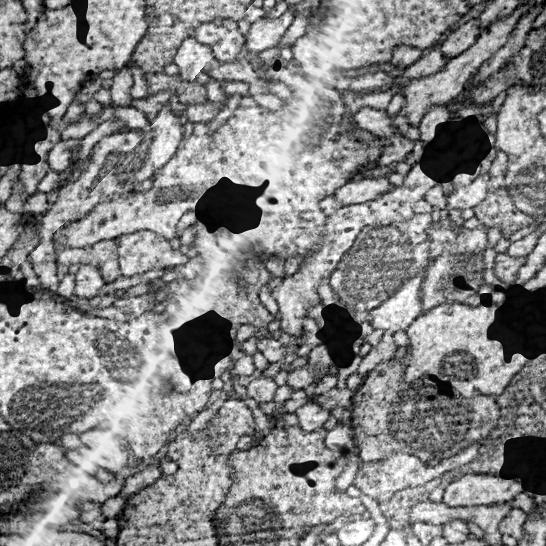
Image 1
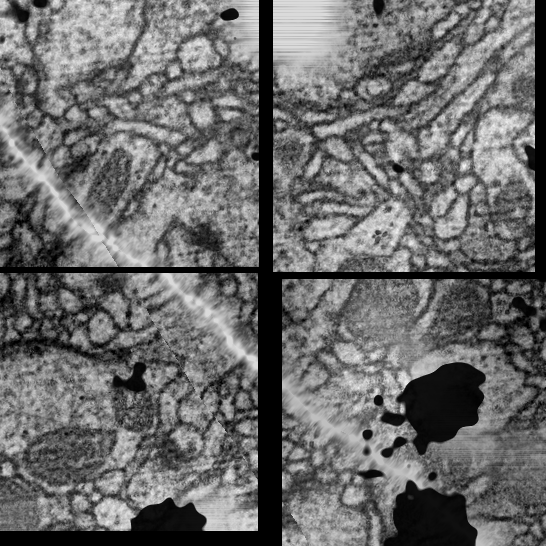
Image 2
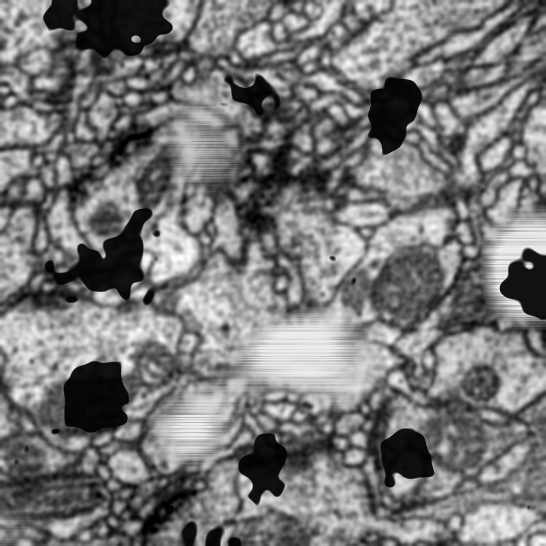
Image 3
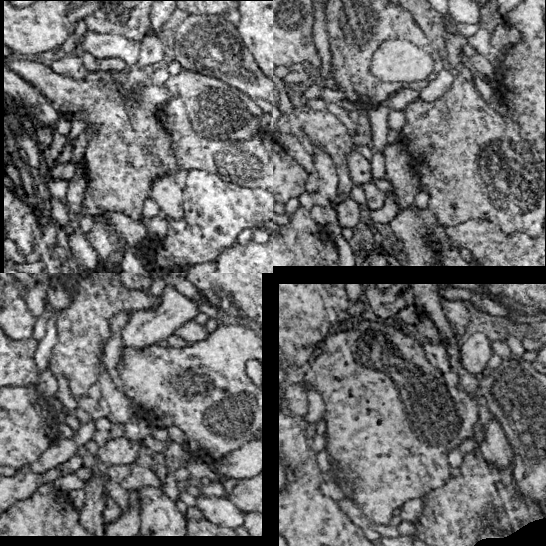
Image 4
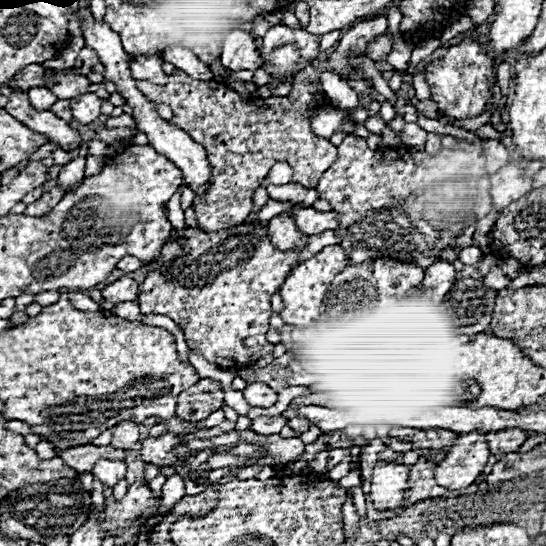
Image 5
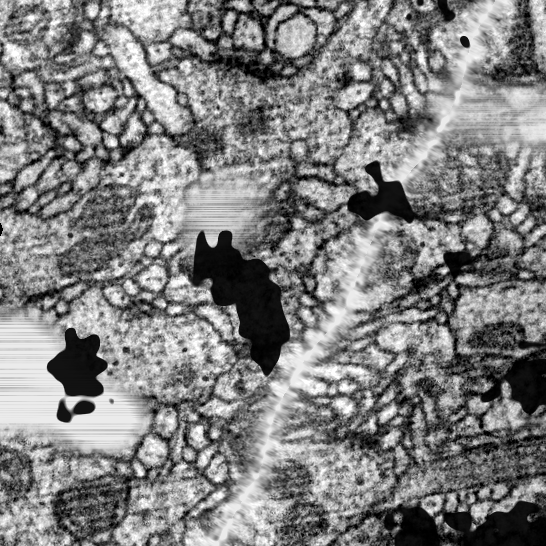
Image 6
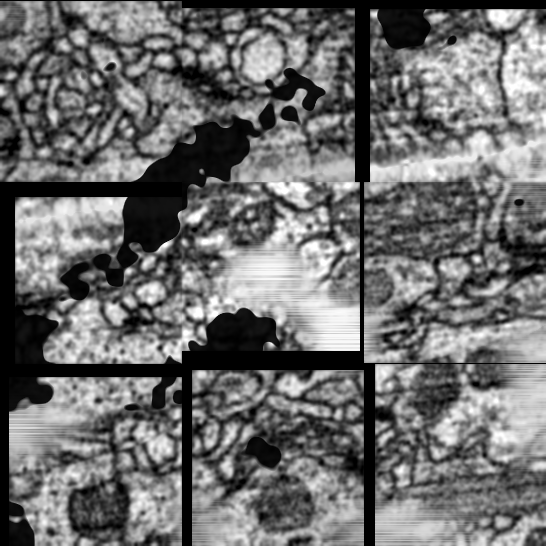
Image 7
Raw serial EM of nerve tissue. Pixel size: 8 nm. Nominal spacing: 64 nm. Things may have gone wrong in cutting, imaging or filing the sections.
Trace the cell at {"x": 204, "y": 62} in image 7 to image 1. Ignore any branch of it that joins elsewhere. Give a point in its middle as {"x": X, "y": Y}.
{"x": 196, "y": 62}

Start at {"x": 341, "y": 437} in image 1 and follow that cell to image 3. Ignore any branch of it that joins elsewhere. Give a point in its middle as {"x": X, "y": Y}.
{"x": 353, "y": 457}

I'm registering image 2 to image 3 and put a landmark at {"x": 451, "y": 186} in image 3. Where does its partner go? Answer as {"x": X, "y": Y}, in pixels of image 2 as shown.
{"x": 401, "y": 196}

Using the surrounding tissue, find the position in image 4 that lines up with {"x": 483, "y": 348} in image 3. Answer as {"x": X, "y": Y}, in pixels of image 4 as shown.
{"x": 264, "y": 29}

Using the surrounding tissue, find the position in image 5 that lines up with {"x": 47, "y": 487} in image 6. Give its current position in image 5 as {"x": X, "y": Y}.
{"x": 4, "y": 489}

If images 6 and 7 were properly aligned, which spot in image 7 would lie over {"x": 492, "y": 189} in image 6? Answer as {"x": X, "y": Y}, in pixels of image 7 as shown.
{"x": 469, "y": 229}

